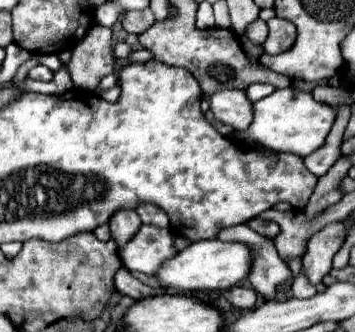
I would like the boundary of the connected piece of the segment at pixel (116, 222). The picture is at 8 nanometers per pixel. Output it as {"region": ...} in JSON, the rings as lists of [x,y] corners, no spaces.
{"region":[[[122,210],[122,212],[114,214],[114,218],[108,224],[110,224],[110,232],[112,232],[114,242],[118,244],[118,248],[124,248],[124,244],[128,244],[130,238],[134,238],[134,234],[140,230],[142,220],[136,212]]]}

